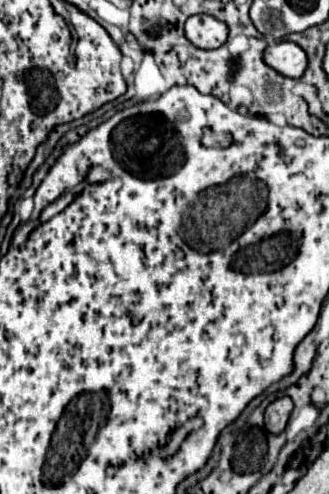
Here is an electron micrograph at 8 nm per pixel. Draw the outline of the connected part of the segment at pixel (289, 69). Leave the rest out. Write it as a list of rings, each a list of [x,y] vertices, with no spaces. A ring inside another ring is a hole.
[[[279,41],[265,49],[263,61],[285,77],[299,79],[307,67],[307,55],[293,41]]]

